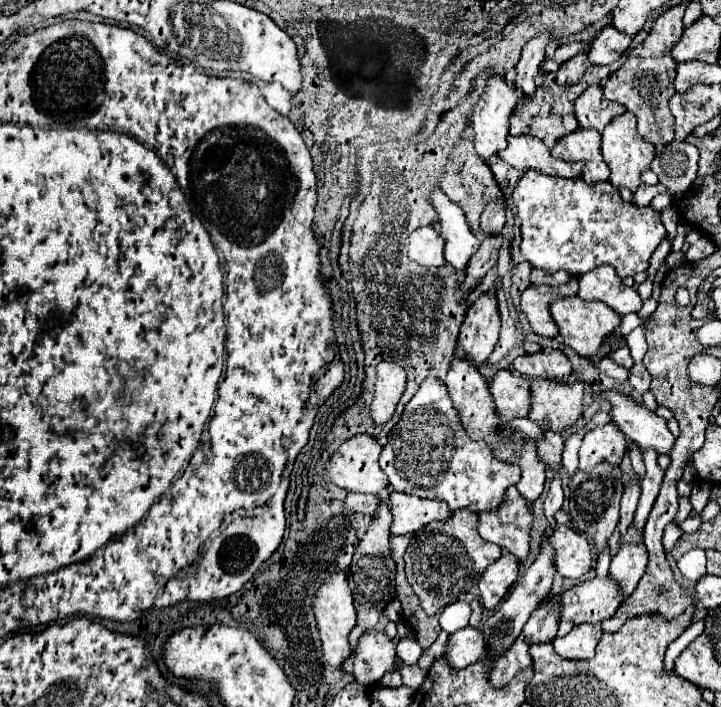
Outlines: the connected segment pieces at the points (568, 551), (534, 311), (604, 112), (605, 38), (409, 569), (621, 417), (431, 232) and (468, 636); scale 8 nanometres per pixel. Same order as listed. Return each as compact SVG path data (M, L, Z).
M559 524L553 528L553 536L549 536L549 544L555 548L555 568L565 578L581 578L593 564L589 542L583 534L575 532L567 524Z
M573 276L569 284L561 284L557 288L553 286L529 286L521 294L521 310L529 320L529 326L535 334L553 338L557 336L557 324L553 322L549 314L549 304L559 296L573 296L579 290L579 280Z
M589 86L577 100L575 100L575 118L579 128L595 128L603 130L615 116L623 114L625 106L605 100L601 94L601 86Z
M605 26L593 40L589 48L589 62L593 64L609 64L617 60L627 46L631 44L631 36L617 32L613 26Z
M461 508L449 520L433 522L415 532L405 550L405 574L421 606L427 614L437 614L447 604L455 602L463 592L469 592L481 578L483 570L501 556L497 544L481 540L477 534L477 514Z
M605 392L603 398L613 406L613 422L629 440L637 442L641 450L653 448L657 454L671 454L675 436L667 428L665 418L617 392Z
M421 226L409 234L407 256L421 266L443 266L443 240L435 226Z
M467 626L463 630L457 630L455 634L449 636L443 656L457 670L461 670L469 664L475 664L477 660L483 660L485 642L483 642L481 632L477 628L471 628L471 626Z

